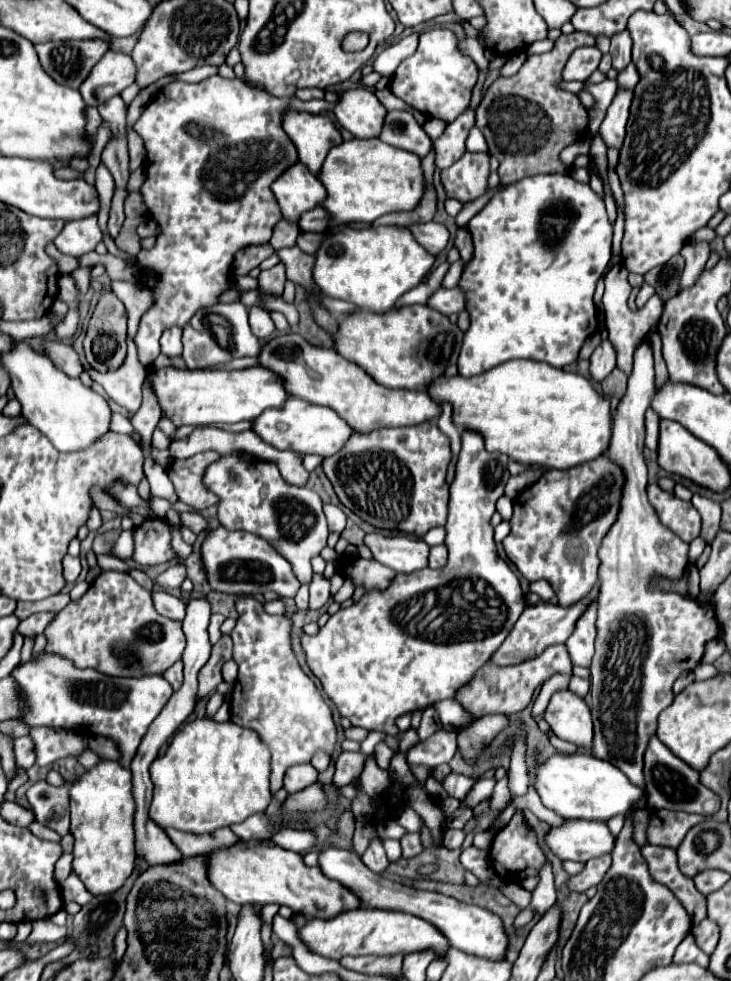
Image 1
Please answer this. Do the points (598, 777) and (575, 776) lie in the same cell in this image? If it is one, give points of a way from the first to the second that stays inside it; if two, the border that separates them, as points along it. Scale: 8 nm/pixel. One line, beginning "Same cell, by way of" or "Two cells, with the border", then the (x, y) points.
Same cell, by way of (587, 776)

